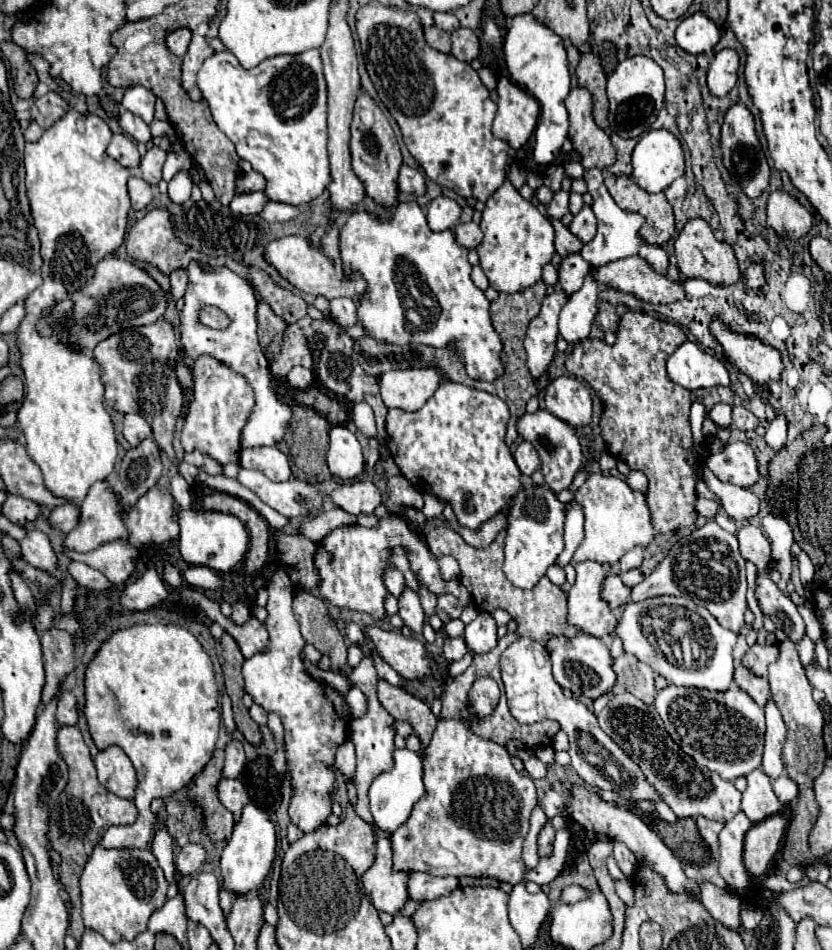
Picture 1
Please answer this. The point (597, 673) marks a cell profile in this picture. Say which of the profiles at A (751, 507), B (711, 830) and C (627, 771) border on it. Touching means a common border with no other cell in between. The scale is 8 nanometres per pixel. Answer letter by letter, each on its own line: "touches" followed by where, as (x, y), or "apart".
A: apart
B: apart
C: touches (552, 672)

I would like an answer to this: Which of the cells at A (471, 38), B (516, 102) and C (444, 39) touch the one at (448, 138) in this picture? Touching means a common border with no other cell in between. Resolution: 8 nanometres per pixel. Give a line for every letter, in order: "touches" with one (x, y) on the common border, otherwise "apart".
A: touches (459, 59)
B: touches (492, 130)
C: touches (431, 45)

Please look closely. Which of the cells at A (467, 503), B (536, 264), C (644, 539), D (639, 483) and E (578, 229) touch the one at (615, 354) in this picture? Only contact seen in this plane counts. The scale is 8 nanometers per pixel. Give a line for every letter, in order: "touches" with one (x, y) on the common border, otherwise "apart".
A: apart
B: apart
C: touches (650, 513)
D: touches (644, 475)
E: apart

